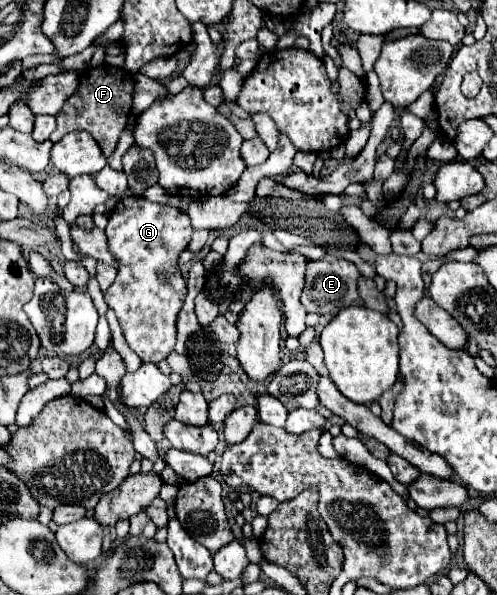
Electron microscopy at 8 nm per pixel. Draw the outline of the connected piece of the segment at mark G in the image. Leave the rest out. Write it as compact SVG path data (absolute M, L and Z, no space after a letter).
M126 196L108 216L106 236L108 250L118 260L118 276L104 292L104 300L116 312L128 346L142 362L158 364L174 350L176 318L188 294L178 258L192 236L190 218L180 208L154 204L144 196Z

